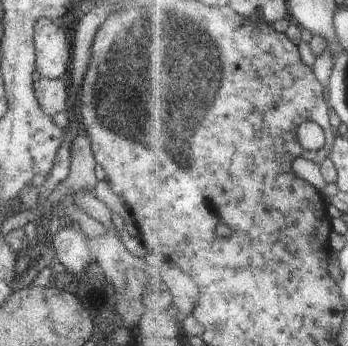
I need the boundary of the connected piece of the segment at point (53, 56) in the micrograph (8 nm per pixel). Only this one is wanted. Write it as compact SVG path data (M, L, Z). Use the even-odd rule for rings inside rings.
M41 18L34 26L35 70L42 77L60 79L66 70L72 52L68 51L68 40L58 21Z

